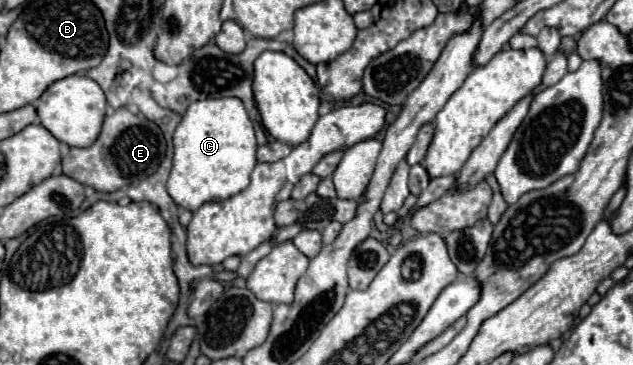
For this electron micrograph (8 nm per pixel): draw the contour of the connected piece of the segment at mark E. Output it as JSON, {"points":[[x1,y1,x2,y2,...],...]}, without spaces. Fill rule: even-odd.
{"points":[[121,107,105,117,103,129,91,147,71,147,71,151,63,157,63,173,83,185,93,187,95,191,111,193,153,175,163,157,165,137,161,129,141,113,135,115,129,109]]}

